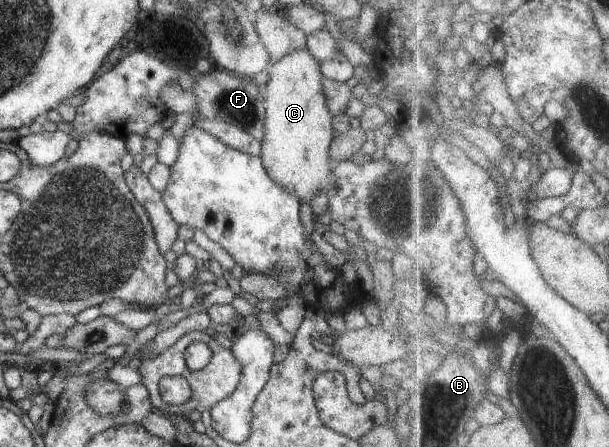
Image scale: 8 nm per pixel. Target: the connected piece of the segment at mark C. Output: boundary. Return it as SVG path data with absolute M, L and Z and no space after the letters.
M309 48L293 50L269 68L269 80L263 93L266 108L265 138L260 155L269 178L299 198L299 203L310 202L313 196L333 188L329 160L333 138L333 116L325 102L321 61Z

